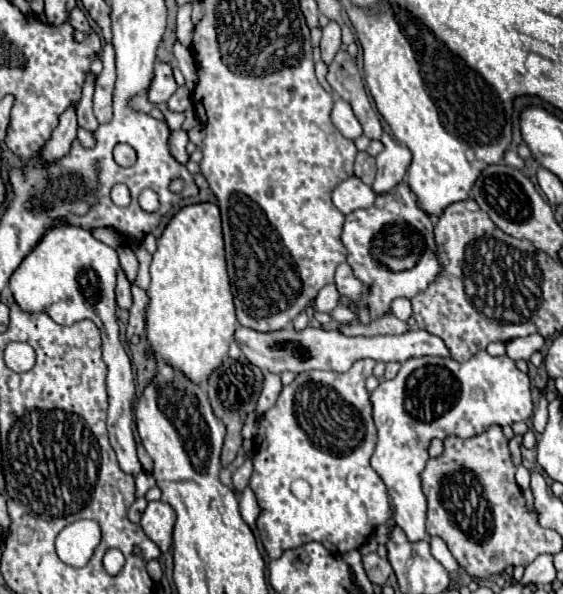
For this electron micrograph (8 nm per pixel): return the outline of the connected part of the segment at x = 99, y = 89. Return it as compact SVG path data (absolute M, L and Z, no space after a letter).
M106 44L100 52L104 68L96 78L94 90L94 116L100 124L106 124L112 118L112 92L116 82L116 68L114 68L114 50L112 44Z

